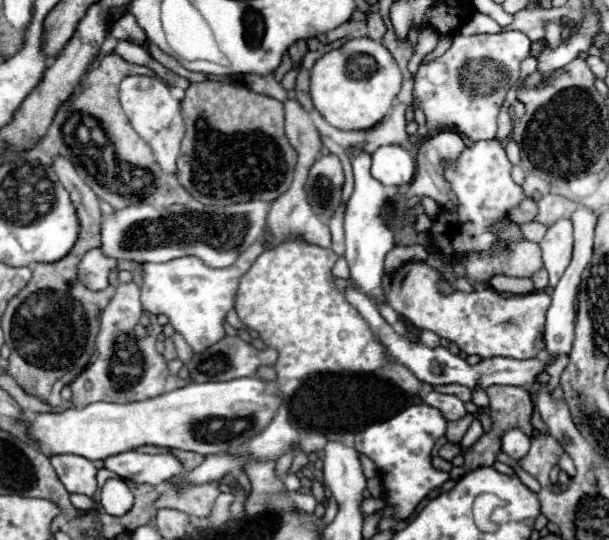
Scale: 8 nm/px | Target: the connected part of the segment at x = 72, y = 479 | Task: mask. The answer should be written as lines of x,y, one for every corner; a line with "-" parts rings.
74,454
50,456
50,460
68,492
86,494
90,498
94,496
98,484
96,484
96,468
90,460

